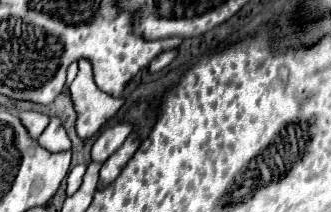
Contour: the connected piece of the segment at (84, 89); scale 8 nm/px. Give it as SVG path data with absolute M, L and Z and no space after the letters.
M79 60L79 74L69 88L77 112L75 130L81 140L95 136L99 128L125 104L123 98L113 98L95 86L91 64L87 60Z

